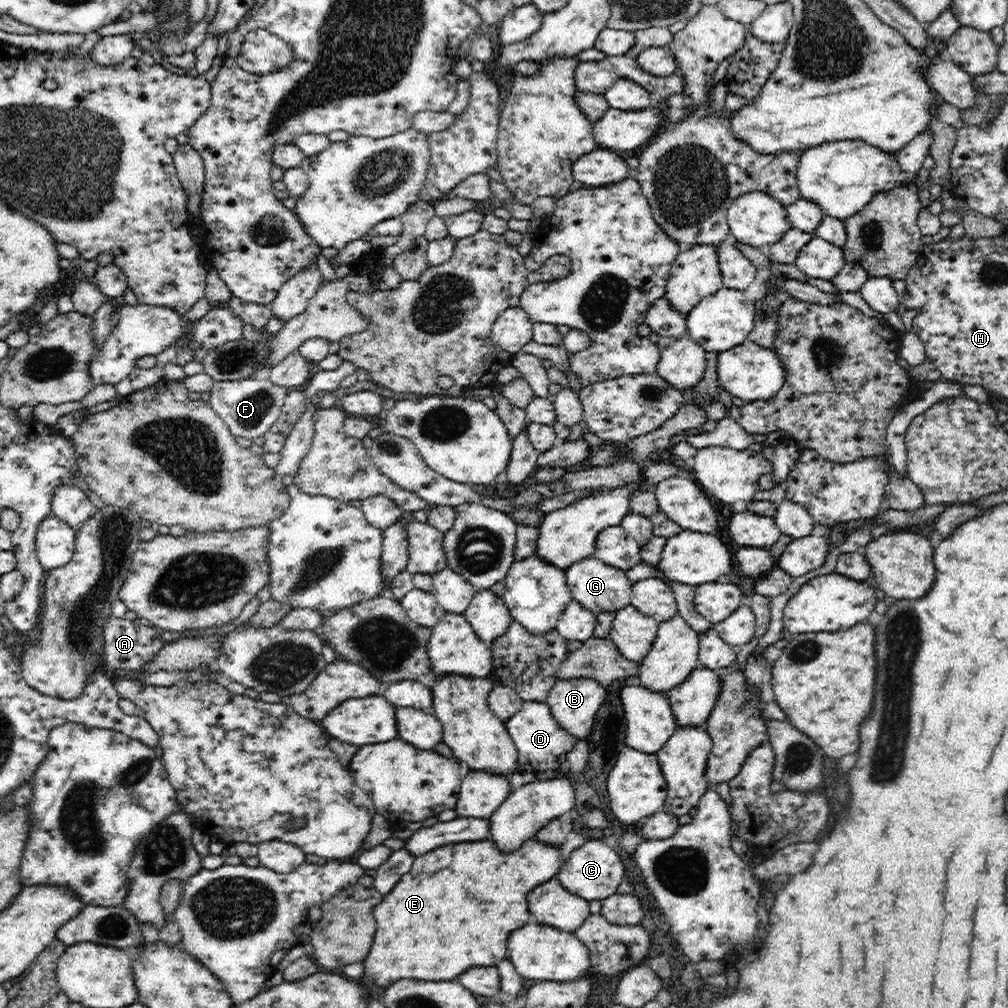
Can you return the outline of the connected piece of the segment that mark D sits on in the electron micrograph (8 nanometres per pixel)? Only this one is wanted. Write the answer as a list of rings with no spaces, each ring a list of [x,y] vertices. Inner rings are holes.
[[[523,701],[520,712],[514,714],[505,724],[518,751],[518,772],[537,773],[538,771],[546,772],[546,770],[557,772],[563,770],[567,765],[568,753],[578,742],[578,738],[560,727],[546,702]]]

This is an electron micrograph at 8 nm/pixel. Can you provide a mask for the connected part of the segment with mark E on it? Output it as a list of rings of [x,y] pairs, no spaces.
[[[488,838],[487,840],[472,842],[472,844],[470,844],[470,842],[444,844],[444,846],[433,848],[428,854],[424,854],[424,856],[415,856],[412,870],[404,874],[404,876],[401,876],[401,879],[396,883],[396,886],[394,886],[386,896],[383,896],[380,904],[377,904],[373,908],[373,915],[377,922],[378,932],[375,934],[370,952],[363,960],[366,978],[374,980],[374,984],[378,984],[378,986],[384,988],[384,986],[388,987],[393,982],[396,982],[396,980],[400,980],[400,978],[418,978],[418,980],[455,980],[452,976],[462,974],[462,972],[466,972],[466,970],[472,968],[472,966],[496,967],[500,960],[507,958],[506,954],[508,954],[508,950],[506,950],[506,940],[508,940],[510,932],[516,930],[516,928],[525,926],[524,924],[528,922],[532,922],[531,914],[528,912],[528,902],[526,902],[526,898],[528,898],[528,894],[532,892],[532,888],[536,888],[536,886],[540,886],[557,876],[564,862],[561,854],[561,847],[540,842],[535,838],[522,842],[522,846],[516,848],[514,852],[502,852],[497,847],[497,844]]]

